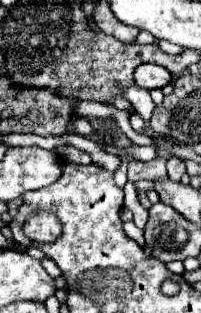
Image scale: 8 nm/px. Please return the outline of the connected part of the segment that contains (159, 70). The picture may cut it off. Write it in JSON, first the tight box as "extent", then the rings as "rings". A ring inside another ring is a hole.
{"extent":[134,64,172,90],"rings":[[[144,64],[140,68],[136,68],[134,80],[140,88],[146,90],[154,90],[154,88],[164,88],[166,84],[170,84],[172,76],[168,70],[164,70],[164,66],[152,66],[152,64]]]}

